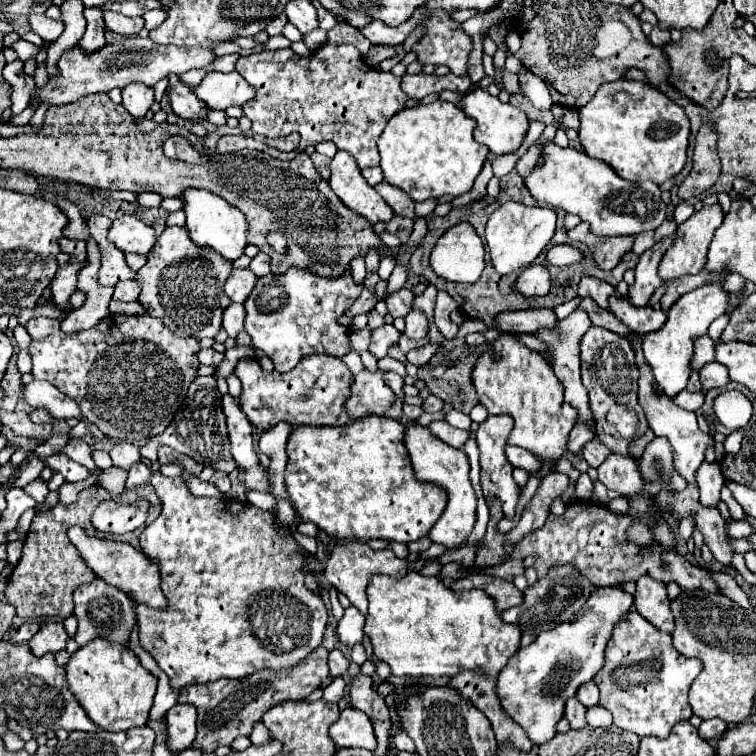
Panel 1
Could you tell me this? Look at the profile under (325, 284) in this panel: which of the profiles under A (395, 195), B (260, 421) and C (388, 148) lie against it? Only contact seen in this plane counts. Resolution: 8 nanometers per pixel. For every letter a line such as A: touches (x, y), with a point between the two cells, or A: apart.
A: apart
B: touches (325, 354)
C: apart

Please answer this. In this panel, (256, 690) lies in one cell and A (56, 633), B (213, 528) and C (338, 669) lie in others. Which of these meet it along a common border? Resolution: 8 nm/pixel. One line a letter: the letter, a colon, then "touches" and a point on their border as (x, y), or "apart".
A: apart
B: touches (251, 673)
C: touches (328, 664)

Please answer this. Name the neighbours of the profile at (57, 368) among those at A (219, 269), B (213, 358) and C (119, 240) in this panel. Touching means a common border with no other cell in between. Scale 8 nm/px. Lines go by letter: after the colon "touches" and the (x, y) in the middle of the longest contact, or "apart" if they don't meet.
A: touches (169, 329)
B: touches (197, 357)
C: apart

